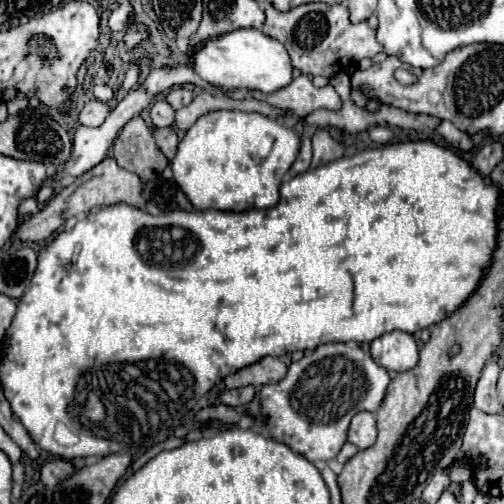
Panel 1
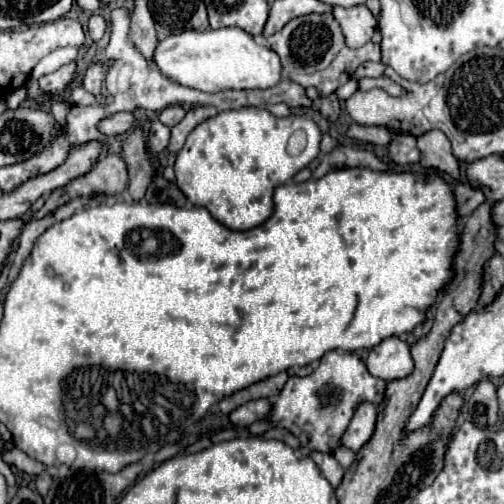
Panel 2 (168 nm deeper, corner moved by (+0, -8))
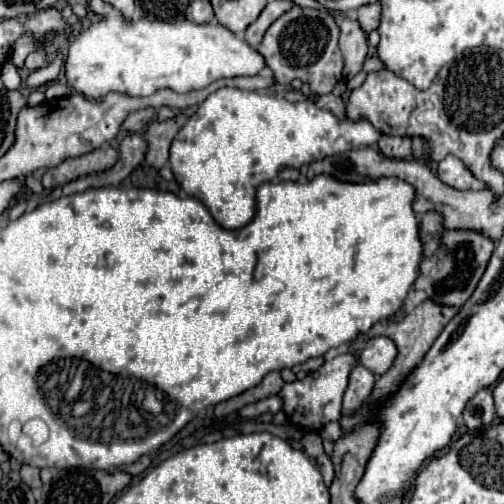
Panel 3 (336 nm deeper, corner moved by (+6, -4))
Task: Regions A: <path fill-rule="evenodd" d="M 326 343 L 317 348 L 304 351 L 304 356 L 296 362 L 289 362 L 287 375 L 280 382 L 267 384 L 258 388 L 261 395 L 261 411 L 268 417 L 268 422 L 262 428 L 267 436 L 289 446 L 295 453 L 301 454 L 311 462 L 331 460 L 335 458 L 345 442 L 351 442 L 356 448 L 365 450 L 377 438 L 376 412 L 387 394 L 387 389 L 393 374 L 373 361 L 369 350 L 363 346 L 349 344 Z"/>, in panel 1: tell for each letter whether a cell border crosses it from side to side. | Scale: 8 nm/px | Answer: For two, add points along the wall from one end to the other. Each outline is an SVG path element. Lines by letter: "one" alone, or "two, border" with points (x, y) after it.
A: two, border (375, 413), (368, 410), (359, 411), (350, 420), (347, 430), (347, 441)

